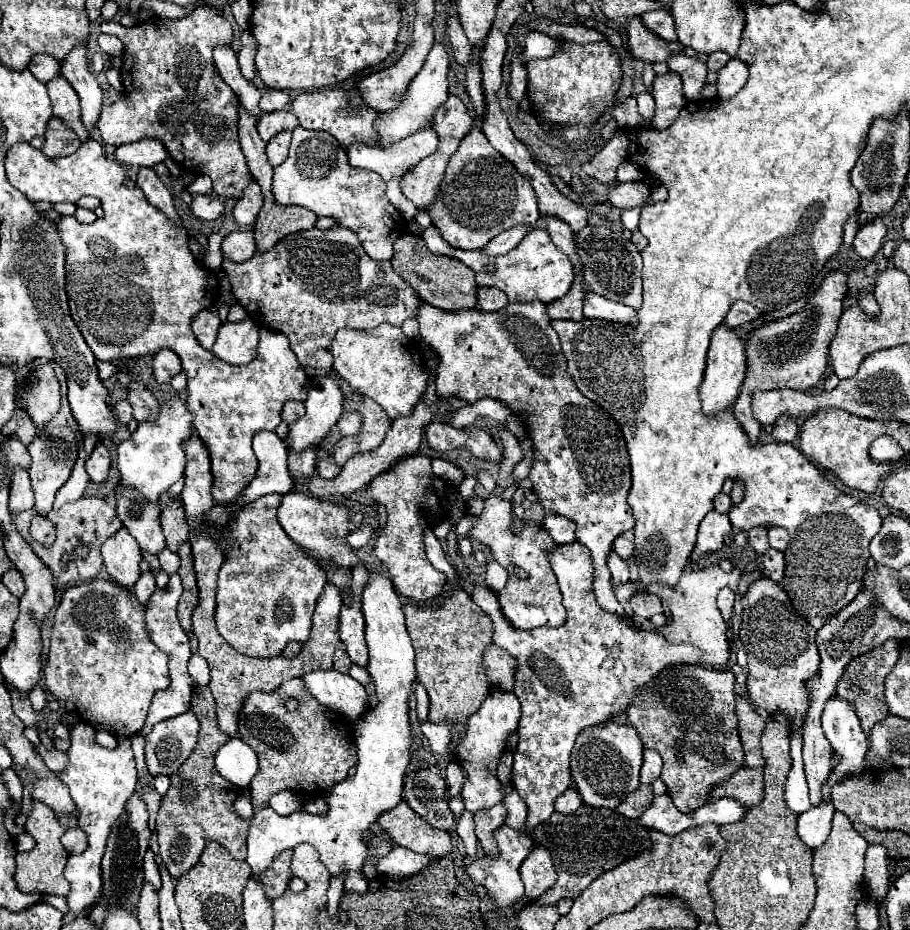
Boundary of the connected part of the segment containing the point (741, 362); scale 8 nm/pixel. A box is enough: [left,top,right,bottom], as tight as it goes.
[701,325,745,415]

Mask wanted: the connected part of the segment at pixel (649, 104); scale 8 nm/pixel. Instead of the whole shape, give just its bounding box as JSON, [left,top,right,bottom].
[637,93,655,119]

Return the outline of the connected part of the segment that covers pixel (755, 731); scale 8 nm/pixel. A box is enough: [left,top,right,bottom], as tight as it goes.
[737,695,765,767]

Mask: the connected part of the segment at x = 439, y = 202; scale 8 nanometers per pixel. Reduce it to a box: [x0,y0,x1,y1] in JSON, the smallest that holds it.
[427,127,537,249]

